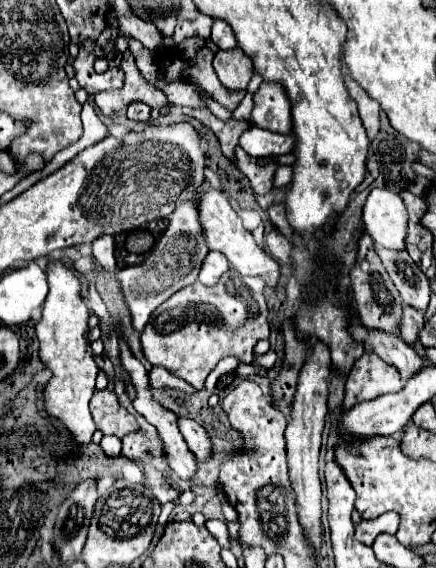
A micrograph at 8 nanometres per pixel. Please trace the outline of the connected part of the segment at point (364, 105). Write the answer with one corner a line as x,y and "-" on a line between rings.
345,70
343,74
345,74
345,84
347,84
347,90
349,90
351,98
359,104
361,122
363,122
363,126
365,126
365,130
367,130
367,136
369,136
369,140
373,140
375,134
377,134
377,130
379,130
379,104
377,104
373,98
369,98
369,96
357,86
357,82
349,76
347,70

